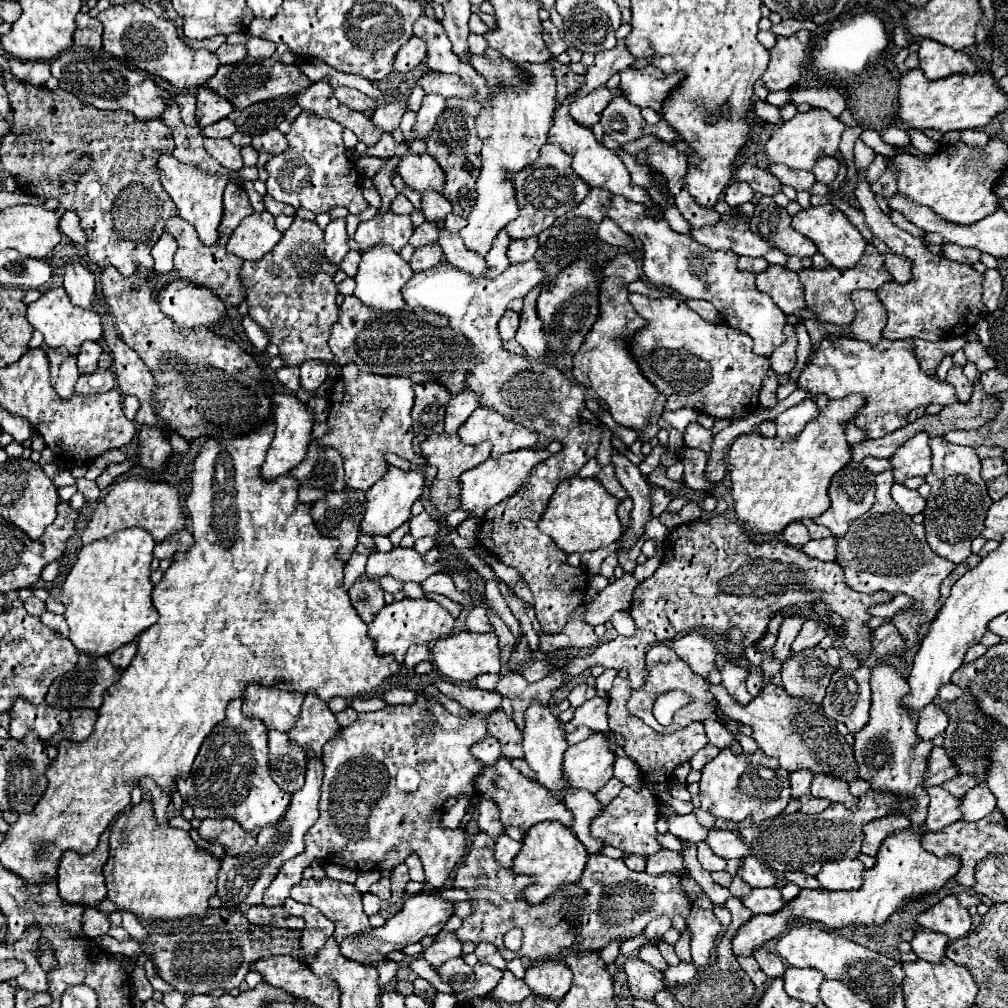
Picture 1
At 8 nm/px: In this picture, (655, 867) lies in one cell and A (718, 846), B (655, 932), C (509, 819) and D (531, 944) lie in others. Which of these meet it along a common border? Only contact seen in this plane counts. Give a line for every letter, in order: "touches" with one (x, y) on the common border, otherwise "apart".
A: apart
B: apart
C: apart
D: touches (664, 872)

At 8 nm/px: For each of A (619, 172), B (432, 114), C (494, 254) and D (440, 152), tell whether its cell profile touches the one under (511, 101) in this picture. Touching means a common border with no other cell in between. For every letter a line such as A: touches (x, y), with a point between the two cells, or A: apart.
A: touches (552, 121)
B: apart
C: touches (493, 241)
D: touches (480, 168)

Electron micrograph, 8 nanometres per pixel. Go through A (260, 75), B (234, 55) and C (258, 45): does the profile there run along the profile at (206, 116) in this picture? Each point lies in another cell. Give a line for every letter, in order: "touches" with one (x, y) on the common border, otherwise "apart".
A: touches (221, 94)
B: apart
C: apart

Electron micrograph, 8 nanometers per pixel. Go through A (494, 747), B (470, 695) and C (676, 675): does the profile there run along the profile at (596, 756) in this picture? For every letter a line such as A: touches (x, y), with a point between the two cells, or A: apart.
A: apart
B: apart
C: apart

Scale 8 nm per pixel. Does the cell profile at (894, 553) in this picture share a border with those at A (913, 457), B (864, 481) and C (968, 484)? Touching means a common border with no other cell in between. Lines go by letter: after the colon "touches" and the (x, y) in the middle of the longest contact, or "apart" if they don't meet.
A: touches (892, 475)
B: touches (865, 511)
C: touches (935, 552)

